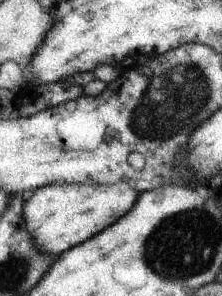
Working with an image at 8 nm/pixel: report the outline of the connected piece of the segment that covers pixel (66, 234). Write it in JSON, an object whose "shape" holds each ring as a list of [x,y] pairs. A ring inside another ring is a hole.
{"shape":[[[51,183],[38,187],[25,198],[22,208],[24,227],[41,253],[58,257],[126,215],[138,196],[139,192],[125,183]]]}

